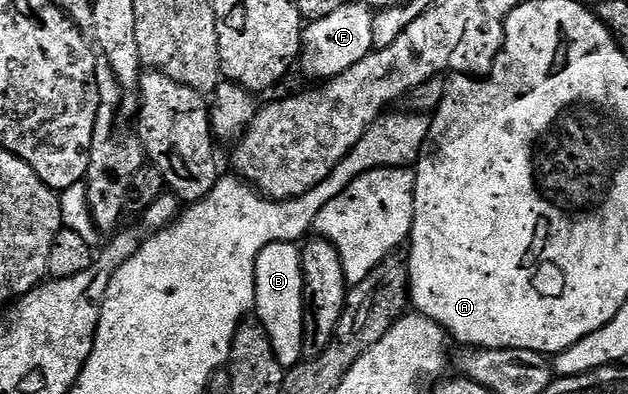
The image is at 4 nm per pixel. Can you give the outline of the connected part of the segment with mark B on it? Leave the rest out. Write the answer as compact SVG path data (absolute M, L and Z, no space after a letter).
M272 242L255 260L255 318L267 332L279 364L286 368L298 366L307 354L307 291L301 251L296 242Z

